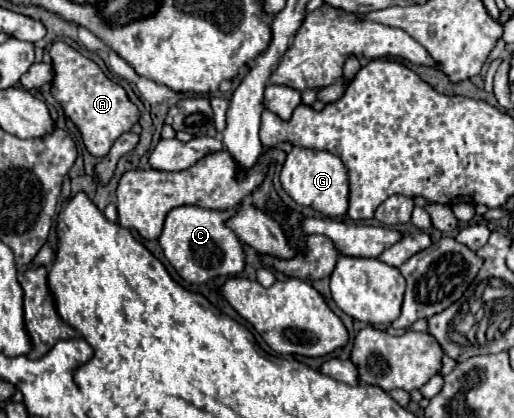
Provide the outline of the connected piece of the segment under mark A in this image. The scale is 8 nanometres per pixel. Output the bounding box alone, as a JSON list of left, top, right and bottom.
[48,41,140,159]

